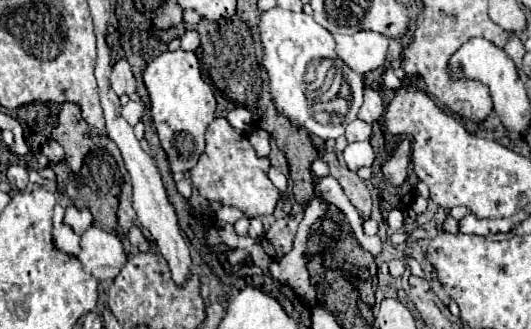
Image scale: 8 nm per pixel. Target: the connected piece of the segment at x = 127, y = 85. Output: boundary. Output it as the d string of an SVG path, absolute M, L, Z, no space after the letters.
M120 59L112 67L110 85L112 85L112 89L114 89L116 95L130 95L130 93L136 91L136 81L134 81L132 69L130 69L130 65L128 65L126 59Z

